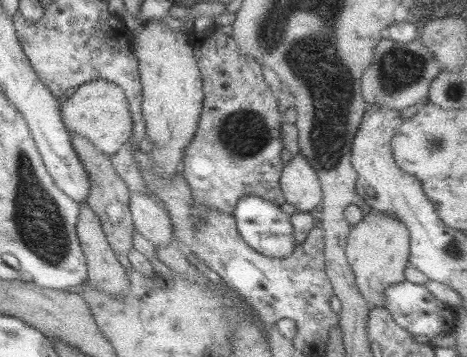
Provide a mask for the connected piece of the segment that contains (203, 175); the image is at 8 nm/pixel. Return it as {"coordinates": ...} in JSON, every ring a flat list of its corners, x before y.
{"coordinates":[[213,25,205,37,195,41,198,66,202,73,204,103,197,133,193,135,182,159,182,177,192,190,196,212,202,214,214,209,232,216,235,204,243,196,261,196,267,201,282,205,286,202,280,179,284,165,281,158,285,148,281,142,282,113,279,112,277,93,265,83,261,64,246,56,232,36,225,34,219,25]]}

